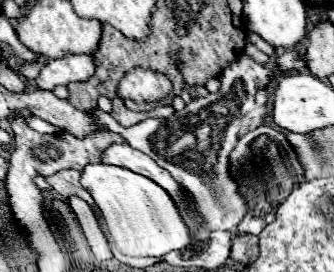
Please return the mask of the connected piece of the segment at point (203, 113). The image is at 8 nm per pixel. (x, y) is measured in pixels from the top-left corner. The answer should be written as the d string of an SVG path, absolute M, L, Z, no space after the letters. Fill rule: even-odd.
M294 48L276 56L274 66L262 66L248 56L238 56L220 76L220 90L216 94L208 94L206 98L194 98L184 110L174 112L168 120L146 118L130 128L120 126L108 112L94 108L90 112L96 126L108 128L116 134L122 134L126 142L148 154L158 166L166 168L172 178L192 194L198 202L198 212L204 218L206 226L212 230L228 230L236 232L242 218L246 216L246 200L238 192L238 184L230 176L228 170L228 154L234 150L240 136L264 124L266 102L268 102L268 84L272 78L280 74L288 74L292 70L300 70L306 66L304 52ZM188 140L198 140L198 150L188 150Z

